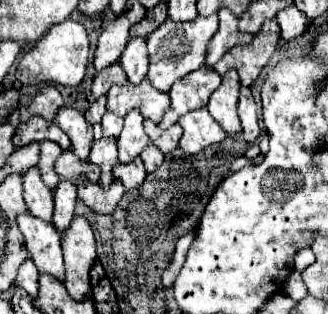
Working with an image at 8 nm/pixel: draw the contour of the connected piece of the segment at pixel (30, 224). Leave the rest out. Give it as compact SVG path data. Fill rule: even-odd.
M22 213L18 227L24 235L24 245L28 255L40 273L52 275L64 283L64 261L60 249L60 233L52 223L44 223L32 213Z

